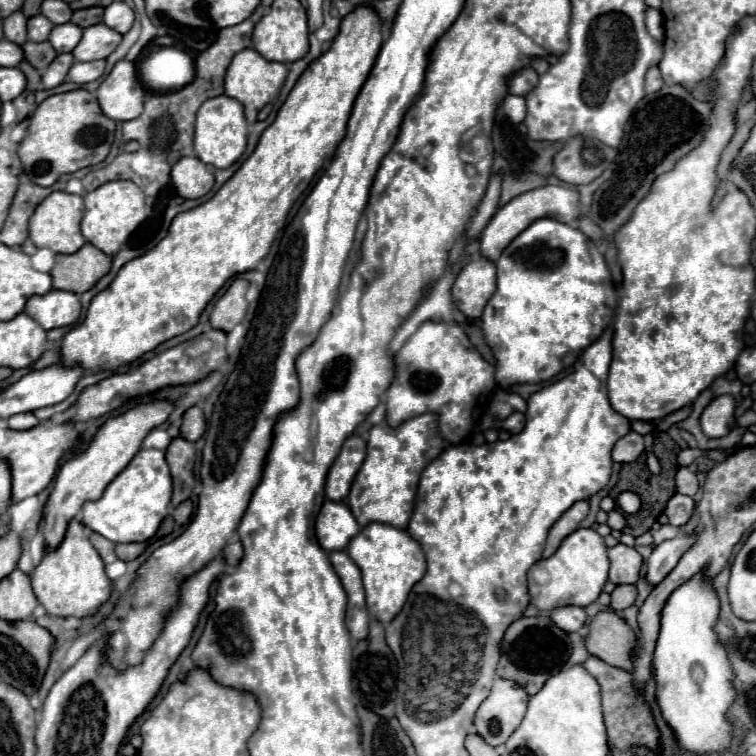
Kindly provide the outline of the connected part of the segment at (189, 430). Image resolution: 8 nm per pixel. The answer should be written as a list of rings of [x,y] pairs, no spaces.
[[[198,405],[184,411],[184,423],[180,427],[180,435],[184,439],[198,441],[204,435],[204,429],[206,429],[206,419],[204,419],[204,413]]]

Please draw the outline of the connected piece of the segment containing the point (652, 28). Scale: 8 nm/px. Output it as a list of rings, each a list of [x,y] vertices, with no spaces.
[[[648,9],[646,13],[646,25],[650,35],[654,35],[654,39],[658,39],[660,43],[664,41],[664,27],[662,27],[662,13],[656,9]]]

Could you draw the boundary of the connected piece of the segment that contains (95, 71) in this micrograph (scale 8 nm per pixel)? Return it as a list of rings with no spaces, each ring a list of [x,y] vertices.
[[[100,59],[100,61],[88,61],[88,63],[74,63],[72,69],[68,71],[68,79],[74,81],[74,83],[78,83],[78,85],[90,83],[90,81],[98,79],[104,73],[104,67],[106,67],[104,59]]]

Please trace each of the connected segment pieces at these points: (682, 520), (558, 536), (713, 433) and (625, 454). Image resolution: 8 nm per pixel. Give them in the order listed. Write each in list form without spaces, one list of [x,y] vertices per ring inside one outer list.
[[[676,493],[676,495],[668,501],[668,505],[666,505],[668,521],[670,521],[670,525],[674,525],[674,527],[686,525],[686,523],[692,519],[694,513],[696,513],[696,501],[694,501],[692,497],[688,497],[688,495]]]
[[[578,501],[574,503],[550,529],[548,533],[548,543],[546,543],[546,549],[542,553],[542,557],[550,557],[556,553],[556,549],[560,547],[560,543],[572,533],[578,529],[578,523],[588,515],[588,501]]]
[[[720,395],[710,401],[710,405],[704,409],[700,417],[702,431],[708,437],[724,437],[728,435],[734,419],[734,397],[732,395]]]
[[[630,431],[628,435],[624,435],[612,449],[612,459],[618,463],[630,463],[636,461],[640,455],[644,453],[644,439],[642,435]]]

